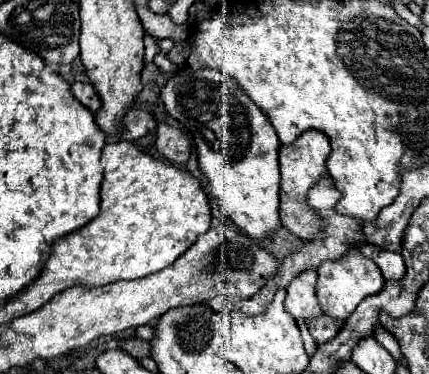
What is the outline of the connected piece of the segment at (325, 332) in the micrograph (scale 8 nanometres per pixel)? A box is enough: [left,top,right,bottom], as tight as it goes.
[307,315,343,343]

